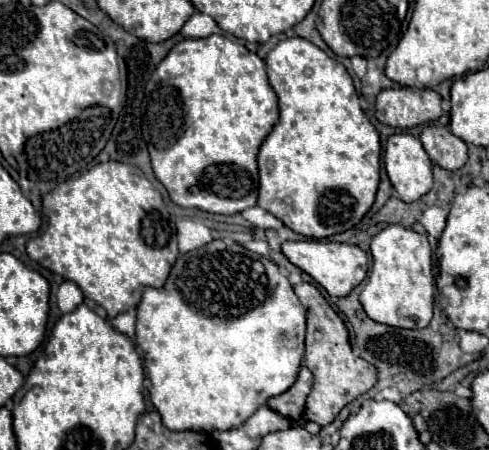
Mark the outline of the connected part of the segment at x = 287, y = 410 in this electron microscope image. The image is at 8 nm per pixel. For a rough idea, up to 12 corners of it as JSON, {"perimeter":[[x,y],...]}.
{"perimeter":[[302,366],[294,386],[268,406],[288,420],[304,414],[312,372]]}

